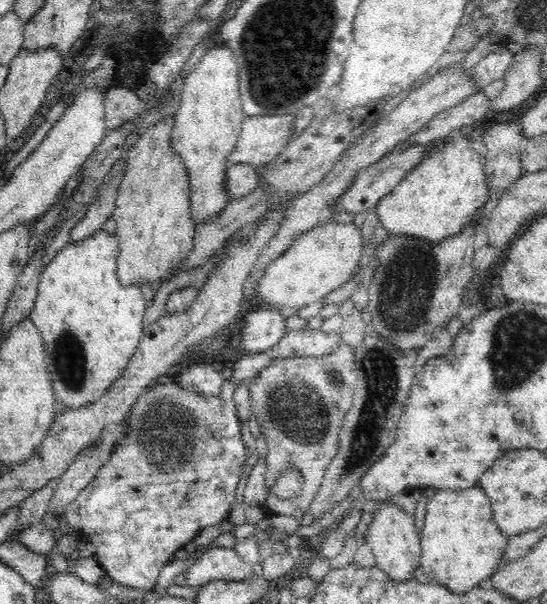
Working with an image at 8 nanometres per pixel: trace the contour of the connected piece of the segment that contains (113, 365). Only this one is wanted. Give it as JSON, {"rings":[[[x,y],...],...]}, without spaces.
{"rings":[[[102,228],[80,242],[70,242],[43,270],[31,320],[44,340],[46,363],[57,403],[65,409],[78,409],[98,401],[120,378],[136,353],[144,327],[146,301],[140,285],[122,285],[118,278],[119,239]]]}

